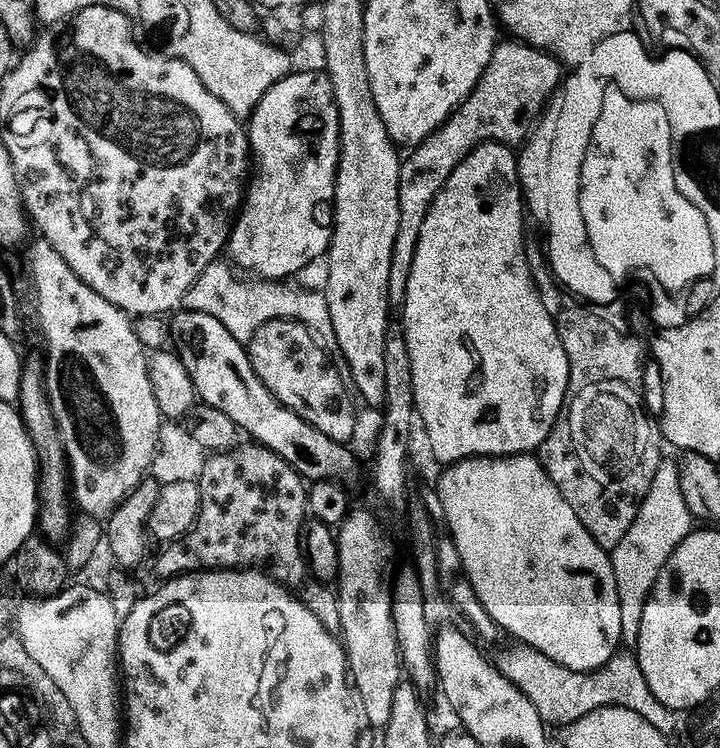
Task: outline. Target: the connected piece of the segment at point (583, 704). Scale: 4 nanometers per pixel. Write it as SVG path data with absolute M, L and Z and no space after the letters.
M512 642L509 645L509 648L497 650L496 656L494 655L495 666L511 684L522 690L522 694L526 694L526 698L530 698L534 710L538 710L545 725L567 726L579 716L607 706L634 710L654 725L659 725L660 719L666 716L658 698L654 698L654 694L648 691L648 684L640 672L639 663L628 664L627 658L622 654L617 655L610 666L603 670L575 672L554 663L550 658L546 658L546 654L534 650L528 644Z

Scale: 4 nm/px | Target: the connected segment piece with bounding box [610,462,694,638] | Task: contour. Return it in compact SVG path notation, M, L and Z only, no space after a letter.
M661 463L660 469L654 474L646 498L640 503L640 513L630 526L626 538L622 538L619 546L610 552L625 637L635 638L640 632L644 606L655 587L656 579L679 544L687 536L692 535L694 531L692 523L694 517L686 506L686 498L680 486L679 467L675 463Z

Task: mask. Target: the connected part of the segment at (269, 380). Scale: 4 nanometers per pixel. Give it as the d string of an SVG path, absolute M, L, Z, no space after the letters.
M273 318L259 326L261 328L253 334L252 341L246 344L256 377L284 407L322 430L326 438L348 444L356 432L356 416L351 406L344 404L345 377L337 374L326 354L314 346L314 338L310 338L303 323L292 318Z

